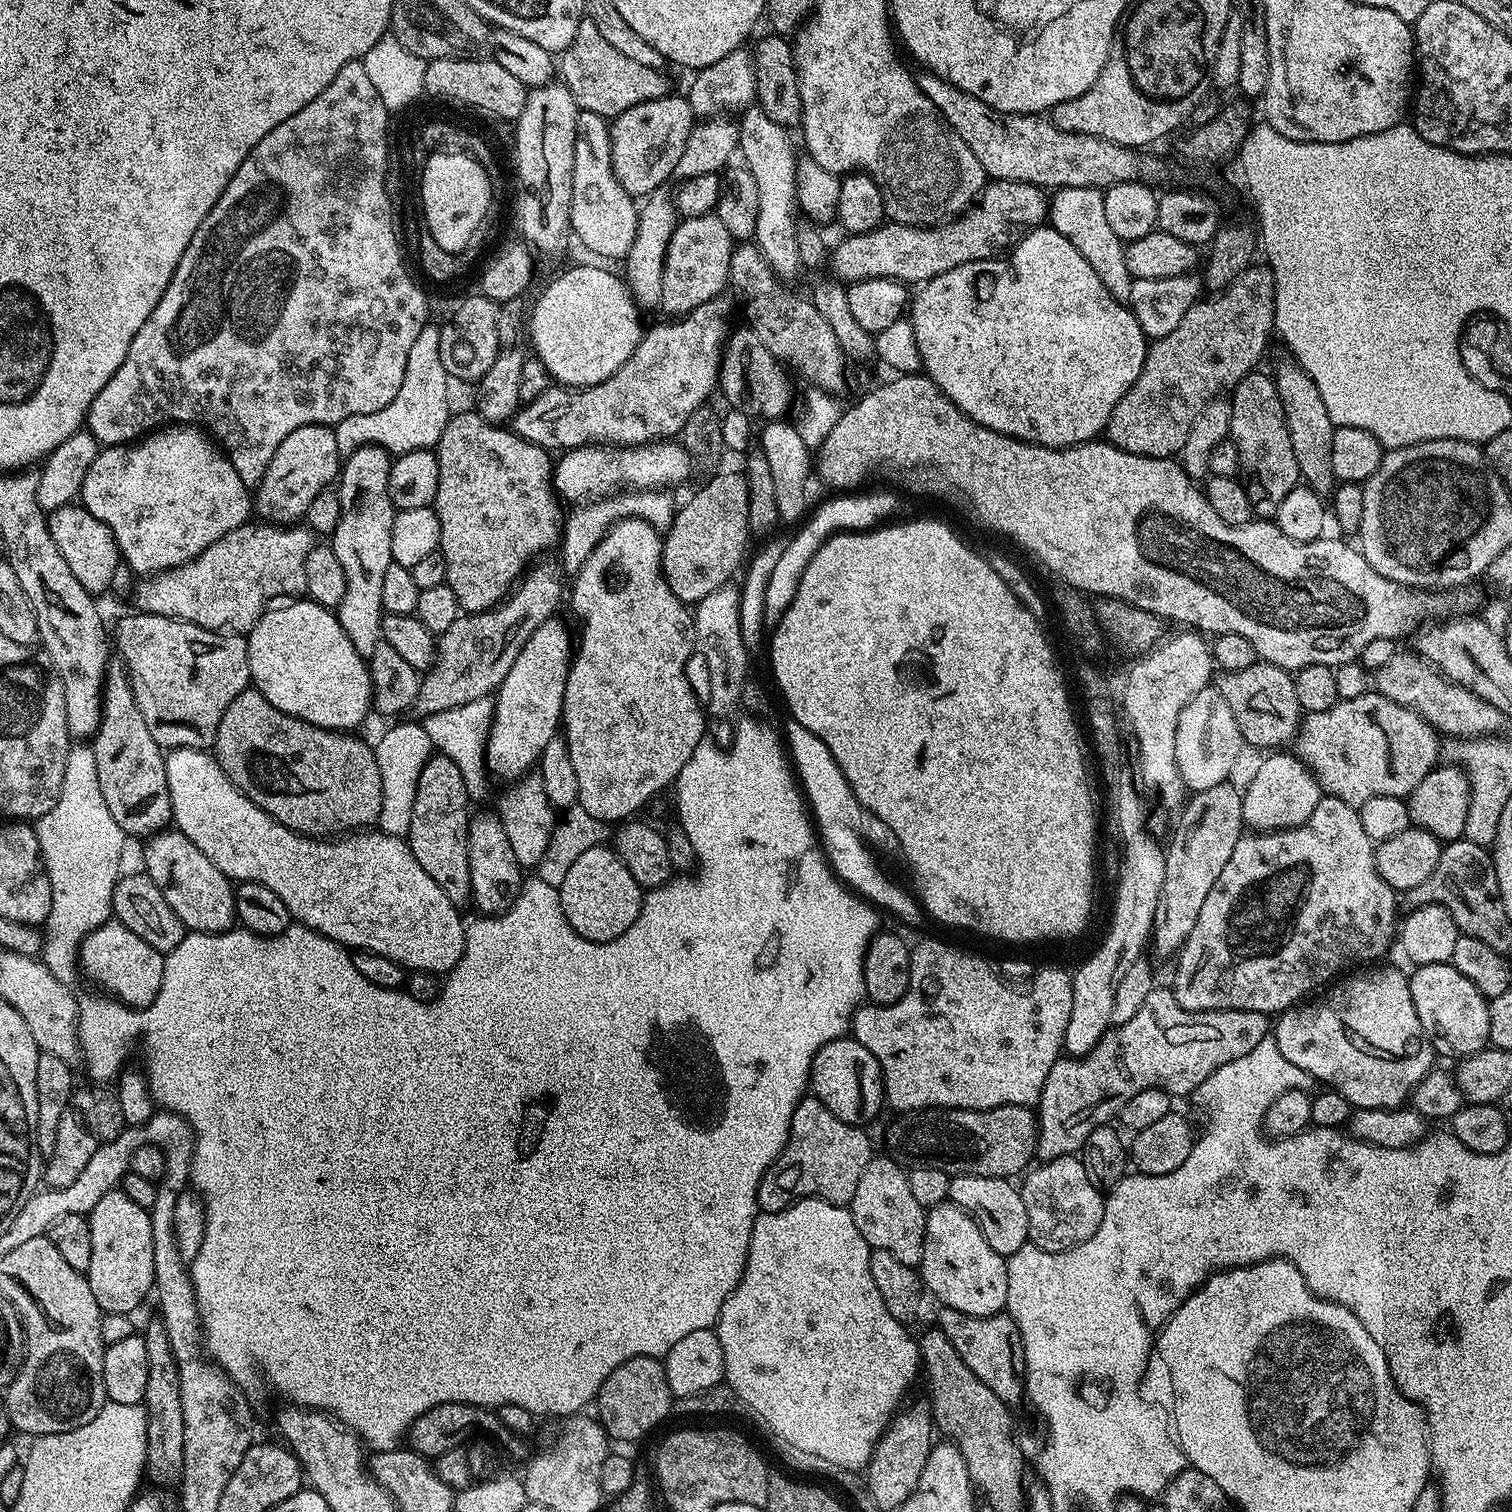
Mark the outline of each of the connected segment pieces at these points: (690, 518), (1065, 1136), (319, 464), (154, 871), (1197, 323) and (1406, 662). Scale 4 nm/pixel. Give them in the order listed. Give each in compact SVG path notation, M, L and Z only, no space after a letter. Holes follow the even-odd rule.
M740 470L724 471L709 475L709 480L685 504L679 505L676 517L672 519L672 525L666 529L664 536L664 577L676 597L689 606L699 604L702 598L706 598L706 594L714 594L714 590L733 579L732 575L744 556L744 547L750 543L747 478Z
M1154 986L1146 1002L1142 1002L1142 1010L1138 1010L1130 1022L1109 1028L1090 1054L1079 1058L1061 1058L1050 1066L1038 1105L1035 1159L1043 1162L1077 1155L1086 1138L1090 1138L1090 1130L1109 1123L1120 1113L1122 1106L1138 1094L1138 1090L1157 1088L1166 1090L1173 1098L1191 1097L1194 1089L1202 1086L1214 1070L1226 1066L1226 1062L1234 1062L1234 1058L1242 1058L1242 1054L1250 1054L1250 1050L1254 1050L1254 1046L1258 1046L1258 1042L1269 1034L1269 1013L1254 1010L1191 1012L1176 1001L1176 993L1171 987Z
M327 424L302 426L298 430L294 430L294 434L290 434L290 438L286 438L282 442L282 446L278 446L274 458L270 460L270 466L266 470L266 474L260 479L260 483L254 492L255 511L257 513L261 512L264 515L261 517L265 521L281 526L292 526L303 521L310 510L310 502L314 502L314 498L318 498L320 491L329 487L337 479L341 468L342 457L335 431Z
M165 830L147 837L145 844L143 871L162 890L162 898L170 902L170 910L178 914L188 932L227 932L237 923L233 881L186 834Z
M1264 262L1253 263L1245 272L1238 274L1230 286L1209 295L1209 300L1197 300L1190 310L1186 310L1186 318L1182 318L1170 334L1149 343L1142 374L1138 374L1134 386L1122 394L1118 406L1114 406L1110 414L1106 429L1107 443L1130 454L1163 460L1180 453L1182 446L1186 446L1186 437L1190 435L1190 426L1194 426L1194 418L1198 418L1206 405L1223 393L1220 392L1223 388L1235 388L1246 373L1253 371L1268 348L1268 331L1273 331L1276 322L1276 283L1272 272L1264 272L1267 266ZM1256 284L1268 284L1268 292L1264 292L1264 296L1260 296L1260 292L1252 292Z
M1412 650L1397 651L1396 656L1386 662L1386 666L1375 669L1374 688L1380 695L1390 698L1390 702L1412 708L1422 719L1430 722L1437 733L1448 738L1473 740L1476 737L1495 737L1510 724L1510 717L1502 714L1498 706L1490 706L1490 702L1478 698L1478 694L1446 679Z

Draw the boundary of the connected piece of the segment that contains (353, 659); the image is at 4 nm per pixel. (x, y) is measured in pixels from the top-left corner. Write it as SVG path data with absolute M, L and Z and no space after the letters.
M307 598L293 600L291 604L281 608L269 608L263 618L254 625L251 632L247 633L246 639L248 642L248 665L252 675L251 683L256 691L264 695L266 702L270 702L270 706L282 710L282 714L290 714L294 718L305 720L319 728L331 728L337 732L356 730L356 727L367 718L368 712L370 713L372 708L372 675L368 672L368 662L365 657L358 654L358 650L354 650L354 642L350 642L350 638L346 638L346 630L342 630L333 609L324 608L321 604L316 604Z

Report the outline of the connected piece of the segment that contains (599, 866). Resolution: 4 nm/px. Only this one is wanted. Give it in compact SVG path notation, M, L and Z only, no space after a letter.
M608 846L591 848L581 854L578 862L570 866L566 874L566 882L562 882L560 901L562 910L574 926L574 930L582 937L595 944L605 944L618 938L638 918L642 889L638 882L626 870L620 856Z

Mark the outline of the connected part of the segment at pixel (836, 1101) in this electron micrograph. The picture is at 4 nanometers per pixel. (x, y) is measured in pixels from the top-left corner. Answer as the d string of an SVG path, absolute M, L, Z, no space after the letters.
M841 1038L826 1042L826 1046L814 1054L808 1078L811 1095L821 1100L830 1114L842 1118L842 1122L847 1124L871 1125L874 1117L881 1115L885 1107L884 1075L878 1066L878 1058L874 1058L874 1054L870 1054L870 1050L857 1040Z

